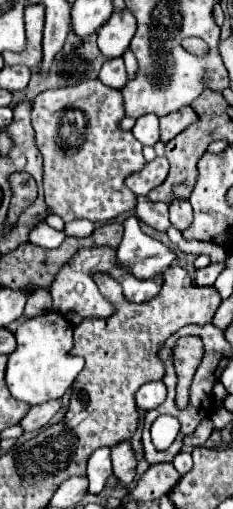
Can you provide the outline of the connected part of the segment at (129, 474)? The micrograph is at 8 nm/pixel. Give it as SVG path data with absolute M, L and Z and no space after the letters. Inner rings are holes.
M120 442L110 448L114 474L120 478L122 486L128 486L136 476L136 456L130 442Z

